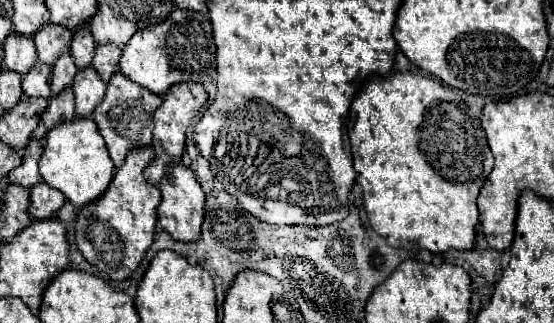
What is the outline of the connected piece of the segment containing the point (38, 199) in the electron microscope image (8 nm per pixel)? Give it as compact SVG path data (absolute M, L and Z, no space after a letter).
M38 182L34 188L30 188L30 208L28 212L32 214L32 218L50 218L52 214L56 214L64 204L64 196L62 192L50 188L44 182Z

